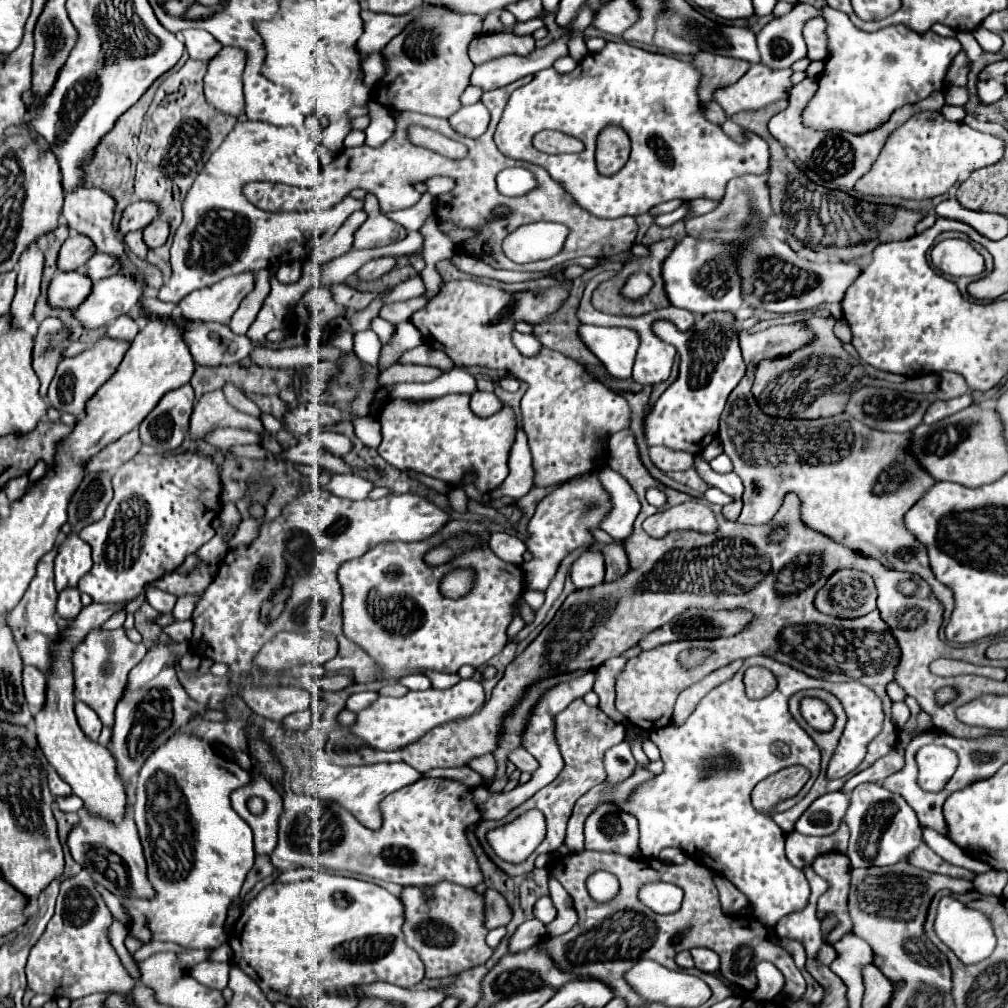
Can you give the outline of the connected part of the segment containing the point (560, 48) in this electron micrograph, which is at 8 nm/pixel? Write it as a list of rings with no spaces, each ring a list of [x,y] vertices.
[[[565,34],[553,42],[549,42],[541,50],[533,50],[529,56],[501,56],[497,60],[489,60],[485,64],[475,66],[471,74],[471,84],[483,90],[495,90],[507,86],[527,74],[539,72],[543,68],[551,68],[553,62],[561,56],[567,56],[567,42],[571,34]]]

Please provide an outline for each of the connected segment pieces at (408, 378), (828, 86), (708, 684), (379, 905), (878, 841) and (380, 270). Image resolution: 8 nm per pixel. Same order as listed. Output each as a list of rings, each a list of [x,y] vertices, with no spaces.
[[[396,362],[380,373],[378,382],[381,387],[398,382],[428,382],[436,378],[436,367],[422,365],[401,365]]]
[[[827,6],[821,10],[821,16],[827,20],[829,54],[825,58],[825,70],[819,76],[819,90],[803,112],[805,124],[817,130],[841,128],[841,130],[855,132],[855,134],[875,130],[879,124],[883,124],[891,116],[893,110],[905,104],[915,104],[927,98],[931,92],[943,90],[945,74],[953,58],[961,52],[961,44],[957,38],[943,38],[931,30],[919,34],[919,32],[905,28],[903,24],[897,24],[897,26],[887,26],[887,28],[867,34],[855,28],[849,16],[841,10],[833,10]]]
[[[737,660],[737,662],[733,662],[733,664],[725,666],[725,668],[709,674],[707,678],[703,678],[701,682],[697,682],[695,686],[683,690],[683,692],[679,694],[677,704],[675,704],[675,710],[673,710],[673,724],[681,726],[681,724],[691,716],[691,712],[695,710],[695,706],[699,704],[699,700],[701,700],[705,694],[709,694],[711,688],[715,688],[717,684],[723,684],[725,680],[733,678],[735,672],[737,672],[741,666],[743,666],[743,660]]]
[[[315,872],[311,878],[301,880],[301,882],[293,882],[293,884],[269,884],[267,888],[263,888],[245,908],[243,914],[239,916],[239,920],[233,924],[231,934],[229,934],[229,946],[233,950],[231,960],[237,962],[241,966],[241,970],[251,976],[259,986],[263,984],[265,990],[275,990],[279,994],[285,996],[303,996],[303,994],[313,994],[313,992],[329,992],[329,994],[337,994],[339,988],[351,986],[351,984],[369,984],[375,980],[385,980],[391,984],[397,984],[401,988],[411,988],[415,984],[419,984],[425,976],[425,968],[421,958],[417,956],[417,952],[413,948],[409,948],[405,944],[405,936],[403,936],[403,926],[405,922],[405,914],[403,914],[403,904],[397,896],[389,894],[385,888],[373,884],[373,882],[365,882],[365,880],[357,880],[357,878],[347,878],[347,876],[337,876],[337,874],[327,874],[327,872]]]
[[[859,784],[851,792],[851,806],[845,816],[851,828],[847,856],[853,868],[889,866],[909,856],[921,844],[921,828],[917,814],[903,796],[889,792],[881,784]]]
[[[383,256],[383,258],[375,258],[371,262],[367,262],[365,266],[361,266],[359,270],[359,278],[361,280],[375,280],[381,278],[383,274],[387,274],[389,270],[393,270],[397,266],[397,256]]]

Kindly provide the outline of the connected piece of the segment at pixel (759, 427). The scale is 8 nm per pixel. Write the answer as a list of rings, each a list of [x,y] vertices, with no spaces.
[[[773,328],[753,334],[741,332],[739,342],[747,374],[729,394],[719,426],[723,452],[731,458],[733,472],[745,486],[739,522],[767,524],[779,510],[783,496],[795,492],[803,502],[801,512],[807,526],[827,534],[839,544],[877,558],[887,568],[917,572],[927,580],[944,607],[939,637],[946,639],[944,630],[953,612],[953,592],[937,582],[929,568],[925,546],[903,524],[905,512],[937,482],[913,460],[909,452],[909,432],[877,432],[865,428],[865,424],[845,412],[817,420],[787,420],[763,414],[757,400],[753,400],[751,386],[761,356],[773,356]]]

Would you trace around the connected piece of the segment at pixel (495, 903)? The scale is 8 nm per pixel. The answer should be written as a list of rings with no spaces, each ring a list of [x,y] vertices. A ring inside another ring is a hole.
[[[489,888],[485,892],[485,904],[487,904],[487,922],[485,922],[485,926],[489,930],[509,924],[509,920],[511,920],[511,908],[509,908],[505,896],[501,896],[501,892],[493,892]]]

